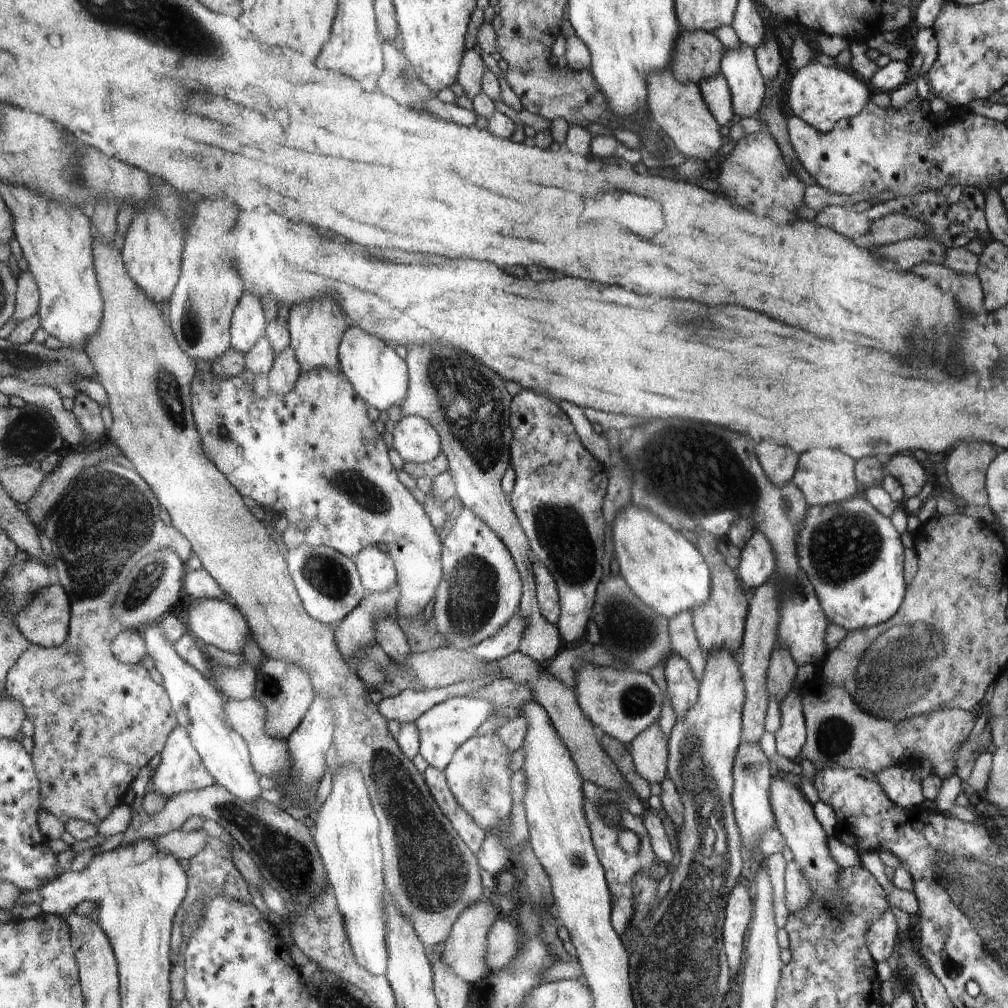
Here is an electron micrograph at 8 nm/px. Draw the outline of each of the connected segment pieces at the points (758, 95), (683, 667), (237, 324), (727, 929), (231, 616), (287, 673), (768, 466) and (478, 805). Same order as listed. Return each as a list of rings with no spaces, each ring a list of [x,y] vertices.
[[[742,42],[738,48],[726,48],[721,70],[731,88],[736,115],[757,118],[768,90],[755,57],[755,49]]]
[[[672,653],[665,662],[665,679],[668,696],[676,711],[677,720],[686,718],[691,708],[698,702],[699,678],[692,672],[687,660]]]
[[[248,290],[236,309],[231,333],[233,348],[245,355],[264,334],[264,312],[260,306],[260,299]]]
[[[739,884],[728,899],[727,920],[723,923],[723,943],[727,948],[728,964],[732,974],[738,970],[742,962],[742,952],[745,952],[744,936],[751,924],[752,896],[748,894],[748,887]]]
[[[220,599],[196,600],[188,608],[179,609],[188,622],[189,631],[192,631],[205,643],[212,644],[226,652],[243,653],[251,641],[252,634],[248,626],[248,619],[232,601]]]
[[[263,658],[257,676],[254,698],[267,709],[267,733],[287,739],[300,727],[314,704],[315,693],[310,676],[302,667],[268,658]]]
[[[758,444],[756,456],[760,456],[760,464],[768,478],[776,485],[787,485],[794,480],[799,462],[798,452],[792,452],[790,448],[782,448],[776,444]]]
[[[497,733],[480,735],[463,742],[443,770],[457,803],[483,828],[483,831],[505,831],[510,827],[512,808],[512,753]]]

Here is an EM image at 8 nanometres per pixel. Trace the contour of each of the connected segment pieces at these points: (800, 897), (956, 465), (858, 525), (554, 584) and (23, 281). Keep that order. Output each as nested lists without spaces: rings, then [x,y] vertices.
[[[794,860],[787,862],[785,868],[785,899],[788,910],[793,913],[804,908],[813,897],[813,888],[804,876],[799,864]]]
[[[960,443],[949,452],[945,460],[945,472],[953,494],[962,496],[968,505],[986,506],[987,468],[996,456],[990,444]]]
[[[855,498],[846,502],[831,505],[812,505],[806,512],[804,528],[796,536],[800,566],[804,560],[804,572],[812,576],[816,584],[820,604],[828,612],[827,620],[843,626],[848,631],[876,627],[888,618],[892,618],[904,598],[904,546],[900,534],[892,526],[890,518],[884,516],[870,501]]]
[[[538,564],[534,568],[535,579],[538,581],[537,601],[542,616],[554,626],[559,623],[562,609],[559,603],[558,582],[554,575],[544,565]]]
[[[29,268],[21,273],[17,296],[17,311],[12,318],[19,322],[35,317],[41,309],[41,292],[36,275]]]

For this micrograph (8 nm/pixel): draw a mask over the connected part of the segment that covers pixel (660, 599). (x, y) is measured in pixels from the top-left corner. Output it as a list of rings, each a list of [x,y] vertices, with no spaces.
[[[624,506],[613,520],[611,543],[619,572],[632,584],[632,592],[640,596],[644,604],[668,620],[684,611],[703,606],[712,592],[712,572],[703,553],[696,550],[693,542],[684,538],[684,533],[672,530],[671,525],[662,522],[648,510],[638,506]]]

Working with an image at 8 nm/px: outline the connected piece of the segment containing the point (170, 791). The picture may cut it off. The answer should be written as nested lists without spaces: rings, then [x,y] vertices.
[[[179,724],[170,735],[167,747],[162,753],[161,764],[152,773],[150,783],[150,788],[163,794],[168,800],[173,796],[193,790],[200,791],[217,783],[215,776],[208,770],[200,751],[196,748],[191,732],[184,725]]]

